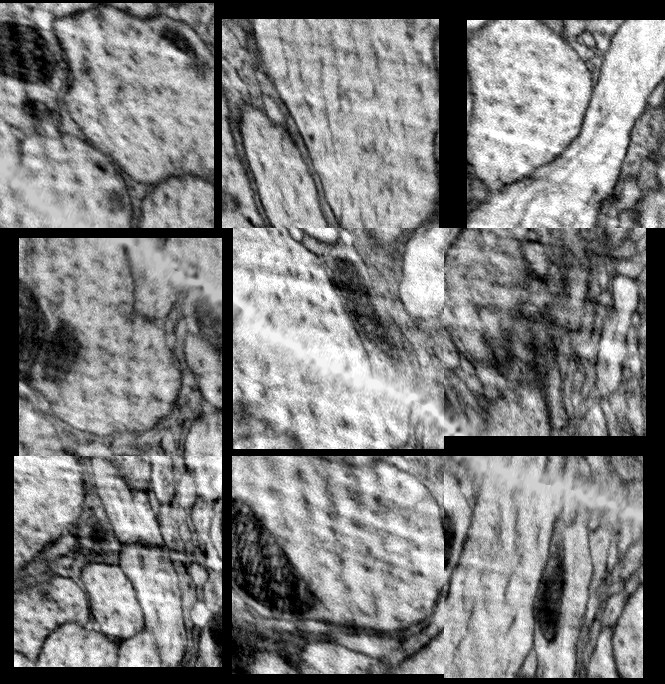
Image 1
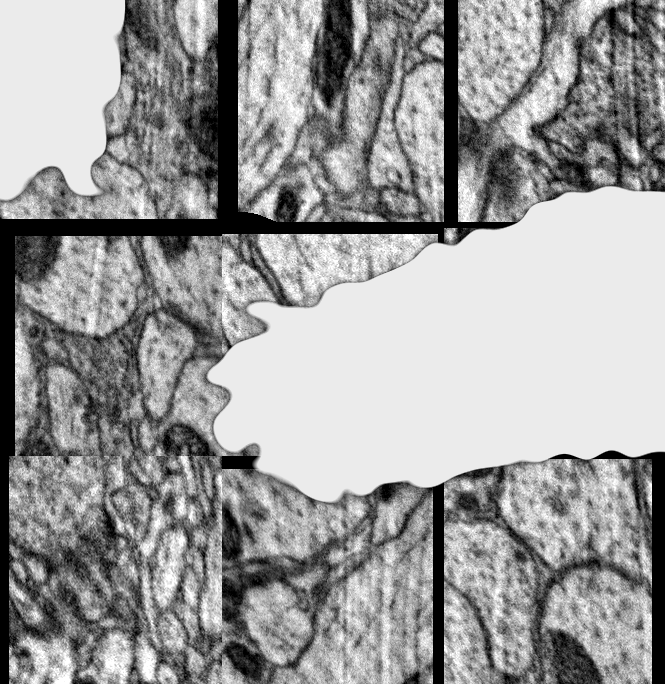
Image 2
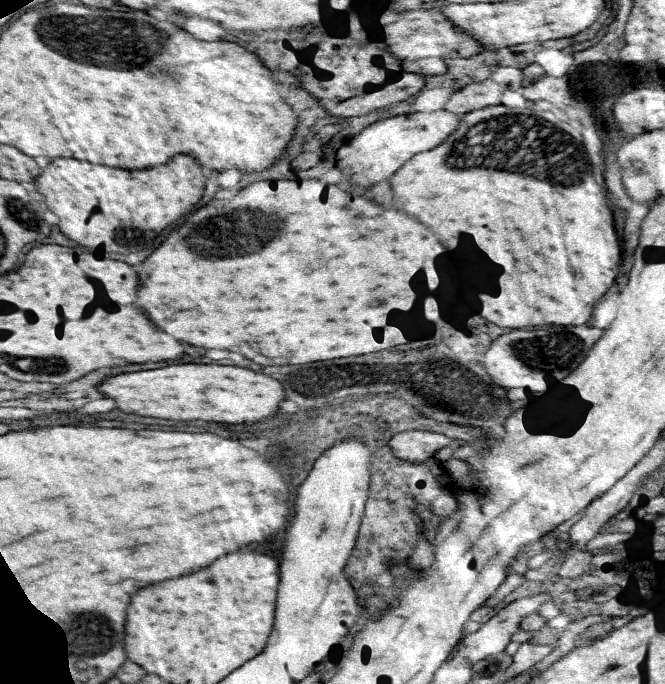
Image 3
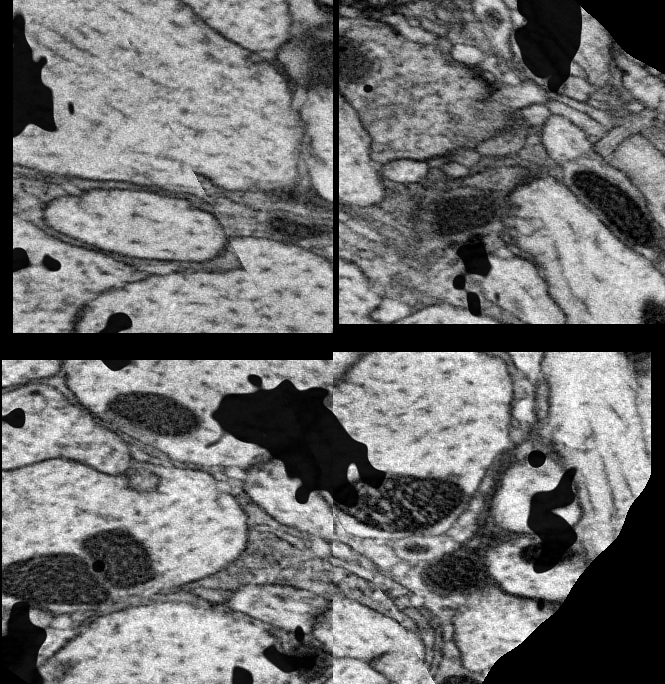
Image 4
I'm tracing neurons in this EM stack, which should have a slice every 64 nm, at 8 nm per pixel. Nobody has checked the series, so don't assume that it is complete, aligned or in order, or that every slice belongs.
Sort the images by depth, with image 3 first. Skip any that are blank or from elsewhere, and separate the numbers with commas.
3, 1, 2, 4

